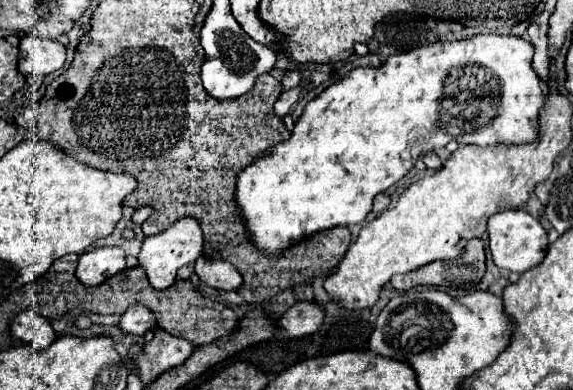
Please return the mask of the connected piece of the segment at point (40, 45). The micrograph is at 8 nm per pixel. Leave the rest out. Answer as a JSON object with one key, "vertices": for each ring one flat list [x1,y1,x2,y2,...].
{"vertices":[[32,33,24,35,20,39,20,57,18,57,18,69,24,75,36,75,44,77,56,69,60,69,66,61,66,47,58,41,40,39]]}

